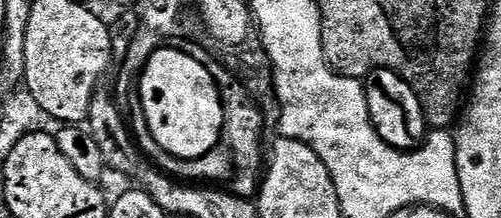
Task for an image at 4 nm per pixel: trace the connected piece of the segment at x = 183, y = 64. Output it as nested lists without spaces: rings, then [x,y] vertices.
[[[165,45],[162,49],[153,52],[146,62],[146,67],[141,72],[139,80],[139,93],[141,100],[139,106],[145,114],[145,121],[154,135],[159,147],[176,158],[193,159],[203,157],[207,152],[216,148],[222,142],[224,129],[224,107],[221,104],[220,93],[217,91],[216,82],[211,73],[187,53],[177,51],[172,45]]]

